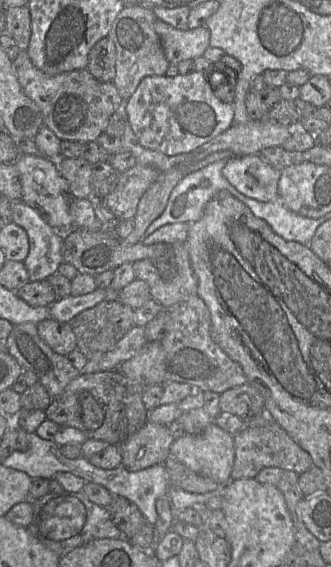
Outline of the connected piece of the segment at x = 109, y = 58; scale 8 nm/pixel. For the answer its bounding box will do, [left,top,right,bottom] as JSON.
[86,38,116,82]

